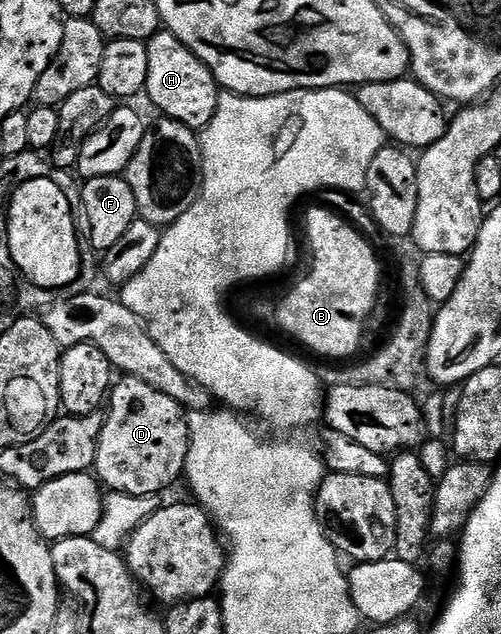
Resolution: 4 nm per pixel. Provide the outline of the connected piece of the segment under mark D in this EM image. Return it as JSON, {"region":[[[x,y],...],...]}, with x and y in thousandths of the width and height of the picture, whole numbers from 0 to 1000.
{"region":[[[246,595],[224,609],[218,618],[218,634],[210,642],[210,659],[202,677],[202,696],[194,702],[194,721],[186,738],[200,763],[216,776],[240,774],[259,781],[323,782],[331,768],[359,760],[373,740],[373,716],[385,702],[385,680],[373,669],[375,650],[367,648],[345,626],[329,626],[305,607],[289,607],[289,601],[273,601]]]}

